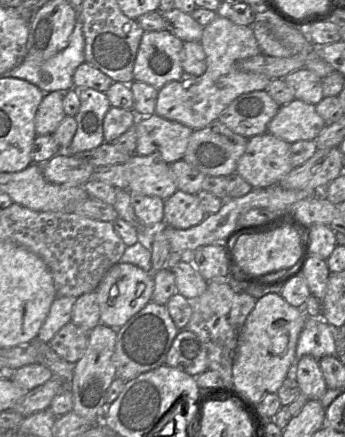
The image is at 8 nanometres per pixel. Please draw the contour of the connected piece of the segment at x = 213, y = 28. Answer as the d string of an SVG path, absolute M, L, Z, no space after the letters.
M216 16L209 24L203 27L200 39L206 54L206 71L200 76L183 73L177 80L171 81L159 89L155 114L165 119L183 124L192 130L200 130L217 121L224 109L238 96L252 91L266 90L272 79L263 74L242 72L237 69L237 62L261 53L252 27L238 25L231 20Z

